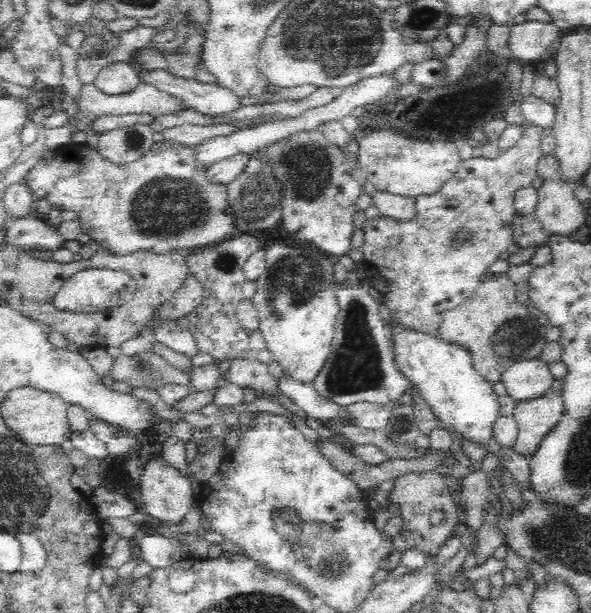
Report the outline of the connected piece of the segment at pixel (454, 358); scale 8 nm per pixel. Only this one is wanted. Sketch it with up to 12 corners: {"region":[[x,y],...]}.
{"region":[[393,330],[398,368],[437,420],[494,440],[499,395],[459,346]]}

